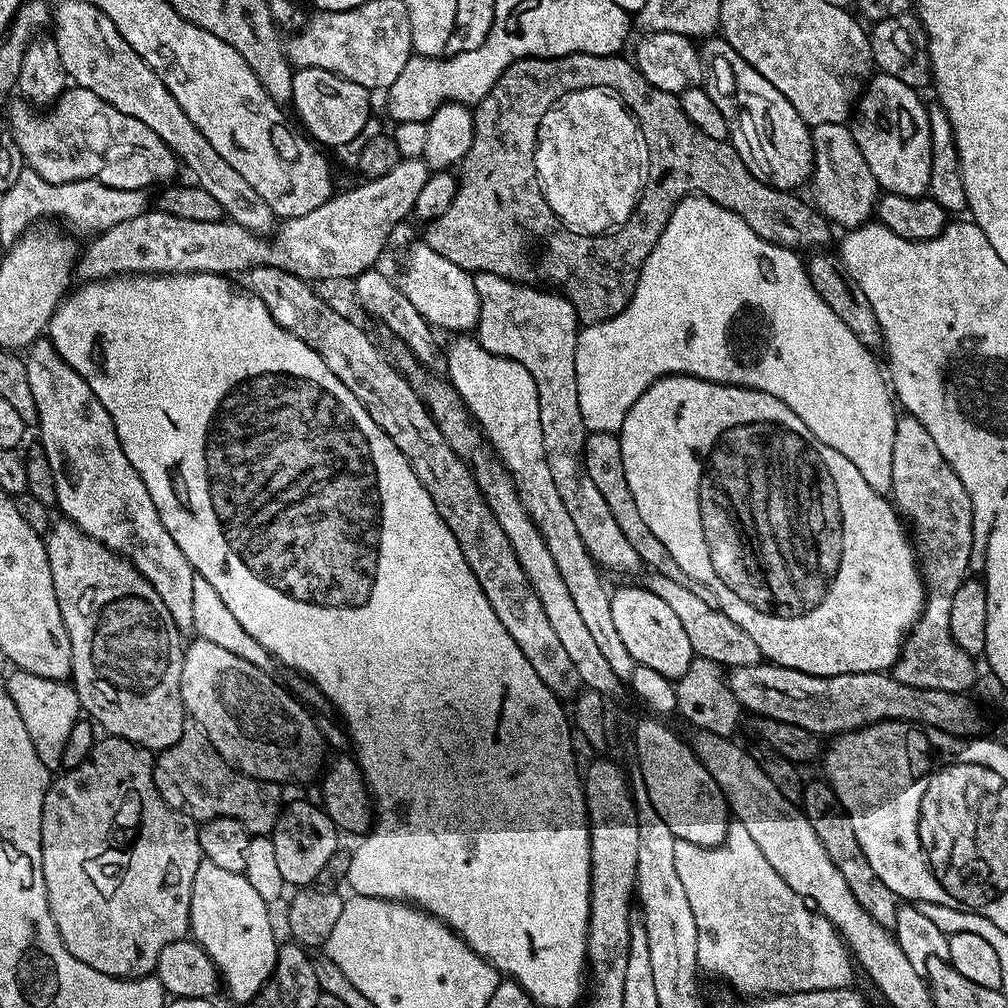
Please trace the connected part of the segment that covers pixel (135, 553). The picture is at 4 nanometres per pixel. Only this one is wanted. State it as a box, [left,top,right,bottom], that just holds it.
[24,340,196,633]

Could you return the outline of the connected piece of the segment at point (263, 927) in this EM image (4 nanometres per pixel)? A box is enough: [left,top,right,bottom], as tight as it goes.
[189,859,280,1006]

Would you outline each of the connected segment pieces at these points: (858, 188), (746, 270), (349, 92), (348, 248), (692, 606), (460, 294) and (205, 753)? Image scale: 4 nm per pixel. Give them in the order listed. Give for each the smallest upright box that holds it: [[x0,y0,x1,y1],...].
[[811,123,882,230],[576,196,898,494],[291,67,372,147],[74,158,430,282],[642,574,762,670],[398,242,480,334],[158,720,282,836]]

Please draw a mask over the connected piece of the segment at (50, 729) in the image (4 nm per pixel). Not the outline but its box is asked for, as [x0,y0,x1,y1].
[8,670,82,770]

